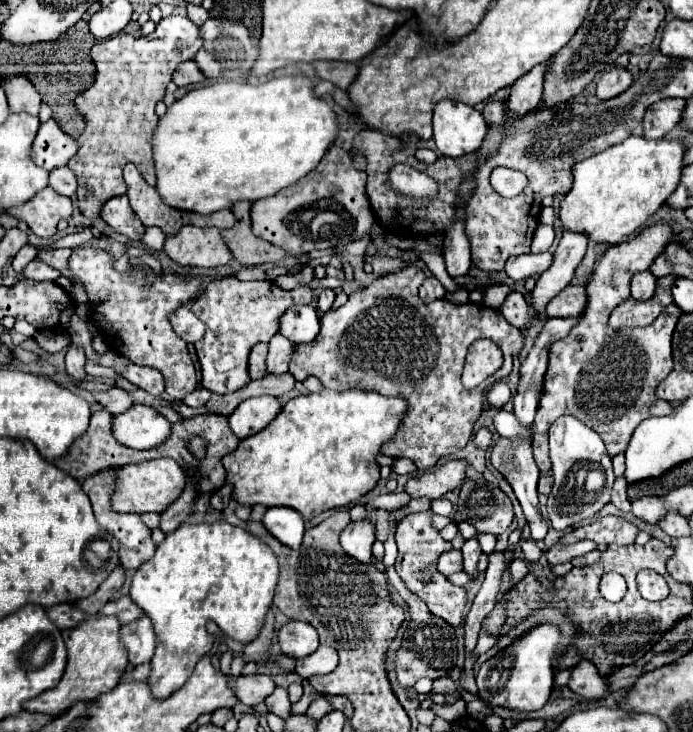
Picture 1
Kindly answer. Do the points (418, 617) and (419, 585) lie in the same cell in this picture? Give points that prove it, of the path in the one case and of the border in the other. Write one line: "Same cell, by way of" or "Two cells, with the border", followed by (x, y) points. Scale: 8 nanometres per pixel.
Two cells, with the border (394, 566), (405, 586), (415, 596), (418, 596), (425, 602), (427, 608), (435, 616), (446, 620), (456, 629)

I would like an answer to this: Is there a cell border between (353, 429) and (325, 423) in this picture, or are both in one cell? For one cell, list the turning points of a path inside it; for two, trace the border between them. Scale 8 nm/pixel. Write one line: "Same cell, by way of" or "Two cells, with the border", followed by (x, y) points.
Same cell, by way of (341, 422)

